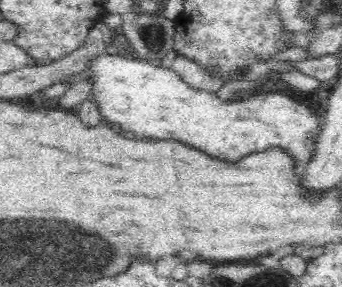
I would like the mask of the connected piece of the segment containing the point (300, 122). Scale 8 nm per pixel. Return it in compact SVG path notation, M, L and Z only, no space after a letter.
M102 53L92 57L89 65L74 76L67 76L61 82L74 84L80 78L89 78L91 94L89 98L95 100L101 115L111 122L120 124L126 135L136 139L152 141L174 140L196 148L214 158L222 158L226 162L238 162L242 156L252 152L262 152L270 146L284 148L286 152L294 154L296 164L310 164L314 152L307 149L307 140L312 134L319 134L319 126L323 116L316 113L299 100L293 99L279 92L270 94L256 94L256 96L234 96L233 99L222 101L215 92L207 90L194 90L188 86L179 74L171 68L152 65L151 62L140 60L133 56L113 55Z

